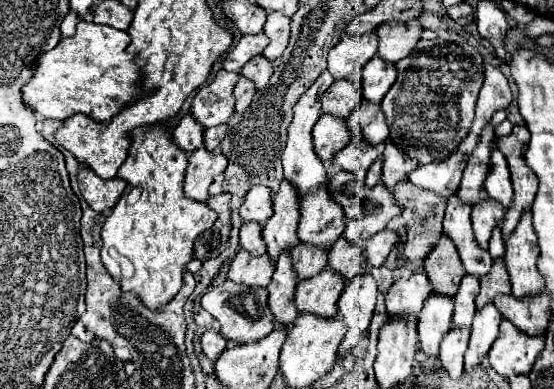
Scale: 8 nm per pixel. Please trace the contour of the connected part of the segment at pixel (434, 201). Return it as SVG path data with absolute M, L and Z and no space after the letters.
M409 180L399 182L393 188L393 196L397 198L399 204L403 204L403 218L407 220L407 242L403 248L403 258L407 264L411 262L423 262L425 256L433 250L435 242L441 238L443 230L441 230L441 222L443 222L443 214L445 214L445 206L447 200L441 198L439 194L429 194L427 190L415 190L415 186L409 186Z

